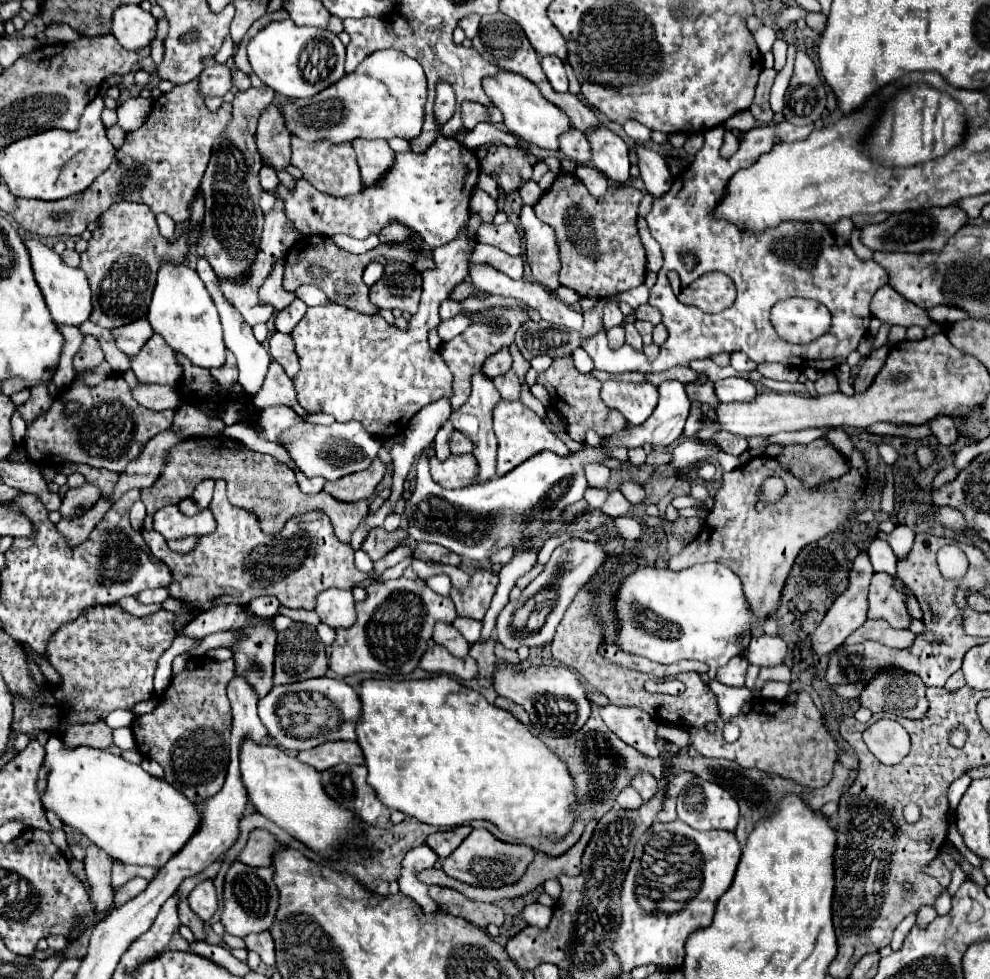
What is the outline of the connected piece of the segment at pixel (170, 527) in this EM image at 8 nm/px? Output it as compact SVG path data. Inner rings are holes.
M164 506L154 514L154 530L160 532L166 540L210 534L216 528L210 510L204 510L196 516L186 516L178 506Z

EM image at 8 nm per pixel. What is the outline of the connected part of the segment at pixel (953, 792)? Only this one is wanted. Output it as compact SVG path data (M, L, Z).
M964 774L964 776L960 776L958 780L954 780L954 782L950 784L948 788L948 802L952 810L956 810L956 806L958 806L958 802L960 802L962 794L966 792L966 788L968 788L970 782L972 782L972 778Z

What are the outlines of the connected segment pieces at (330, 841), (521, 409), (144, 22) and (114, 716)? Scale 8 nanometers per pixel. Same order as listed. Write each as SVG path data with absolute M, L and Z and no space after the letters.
M250 738L242 740L240 772L248 792L248 800L254 804L254 808L314 852L332 858L334 846L338 842L344 842L348 836L360 832L354 826L354 814L336 806L336 802L332 802L324 794L320 772L300 762L296 756L284 752L282 748L256 744Z
M500 400L494 406L494 434L498 438L498 476L504 476L508 470L516 468L520 462L540 450L568 454L568 446L548 428L548 424L536 412L532 412L520 400Z
M120 6L112 20L112 34L126 50L140 50L156 36L156 18L140 6Z
M118 709L111 712L105 722L110 728L128 727L134 721L135 716L129 710Z

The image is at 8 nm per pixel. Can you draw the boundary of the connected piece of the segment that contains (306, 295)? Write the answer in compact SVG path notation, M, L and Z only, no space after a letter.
M300 286L294 290L294 296L304 300L308 306L318 306L326 302L326 294L316 286Z

